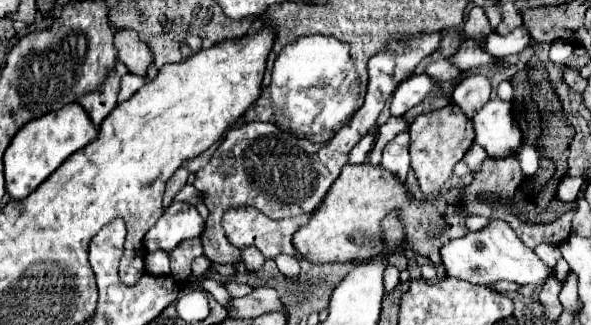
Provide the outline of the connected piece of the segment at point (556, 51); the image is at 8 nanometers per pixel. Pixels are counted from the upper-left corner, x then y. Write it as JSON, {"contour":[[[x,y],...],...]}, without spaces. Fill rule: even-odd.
{"contour":[[[555,40],[549,48],[549,58],[557,64],[565,64],[571,54],[573,54],[573,44],[569,44],[565,40]]]}

